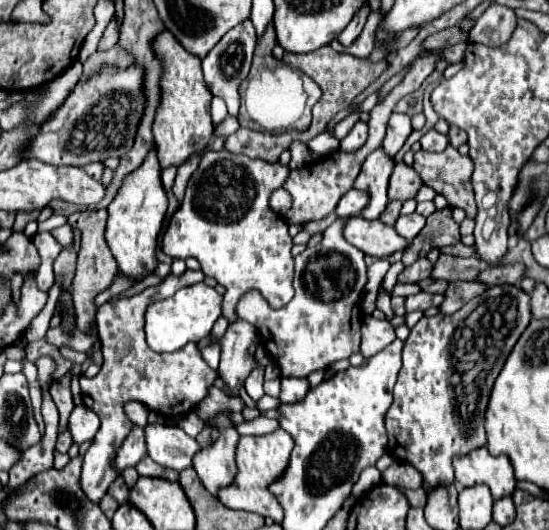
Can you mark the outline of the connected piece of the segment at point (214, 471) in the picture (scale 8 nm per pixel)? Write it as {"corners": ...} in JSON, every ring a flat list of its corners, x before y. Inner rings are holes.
{"corners":[[218,413,208,423,210,427,216,427,220,431,218,441,214,445,202,448,202,455,194,459,194,469,206,487,208,493,214,497,220,489,228,487,236,477,236,445,238,445,238,431,234,429,234,423,230,421,230,413]]}

